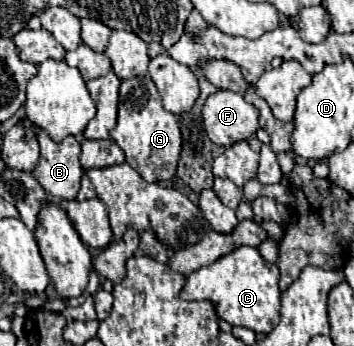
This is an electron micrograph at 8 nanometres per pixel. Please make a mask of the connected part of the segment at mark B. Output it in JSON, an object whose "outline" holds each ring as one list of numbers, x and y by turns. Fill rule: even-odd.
{"outline":[[40,129,40,161,32,171,46,193,58,199,76,199,80,191,80,177,84,169,80,167,80,143,74,135,66,137,62,143,50,139,50,135]]}

